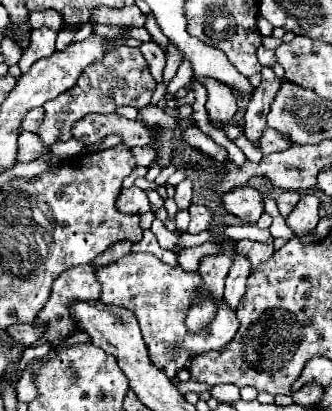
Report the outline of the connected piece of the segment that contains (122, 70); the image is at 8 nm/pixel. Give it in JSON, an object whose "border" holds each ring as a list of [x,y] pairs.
{"border":[[[130,46],[116,48],[116,50],[108,52],[102,60],[84,68],[82,76],[78,78],[78,84],[74,88],[70,88],[70,92],[64,92],[62,96],[58,96],[58,100],[50,100],[50,104],[44,104],[46,114],[44,114],[44,122],[38,130],[38,136],[40,136],[42,144],[50,150],[56,142],[66,142],[72,138],[70,128],[82,116],[86,116],[90,112],[108,114],[108,112],[114,112],[122,104],[142,108],[146,104],[150,104],[154,88],[156,88],[156,82],[150,74],[148,62],[144,60],[142,52],[138,48],[130,48]]]}

